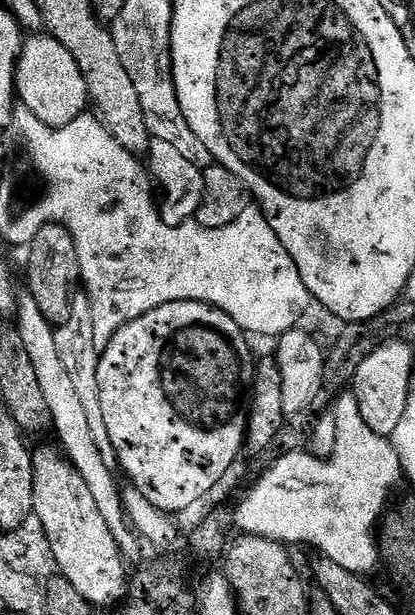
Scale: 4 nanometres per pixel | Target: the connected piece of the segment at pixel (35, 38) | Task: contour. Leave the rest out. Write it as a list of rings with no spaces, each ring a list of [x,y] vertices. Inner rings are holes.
[[[35,33],[27,37],[22,44],[22,55],[18,58],[16,71],[16,94],[21,105],[31,110],[40,120],[49,126],[67,126],[81,114],[87,113],[90,102],[90,90],[80,70],[80,64],[60,44],[60,40],[50,37],[49,33]]]

